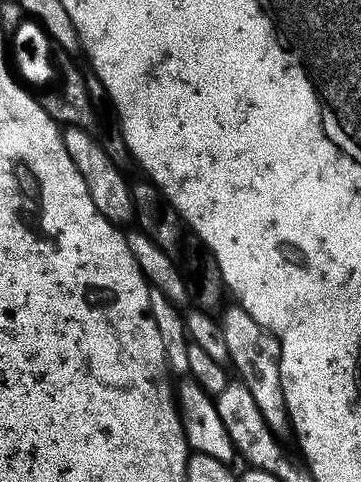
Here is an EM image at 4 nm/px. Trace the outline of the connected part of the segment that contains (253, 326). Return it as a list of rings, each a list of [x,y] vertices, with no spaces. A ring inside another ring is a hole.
[[[231,304],[224,310],[224,315],[219,315],[218,325],[220,336],[226,344],[228,362],[236,369],[235,377],[250,390],[258,411],[269,428],[277,436],[287,435],[290,430],[288,409],[282,392],[280,380],[280,344],[273,334],[269,334],[251,318],[239,304]]]

